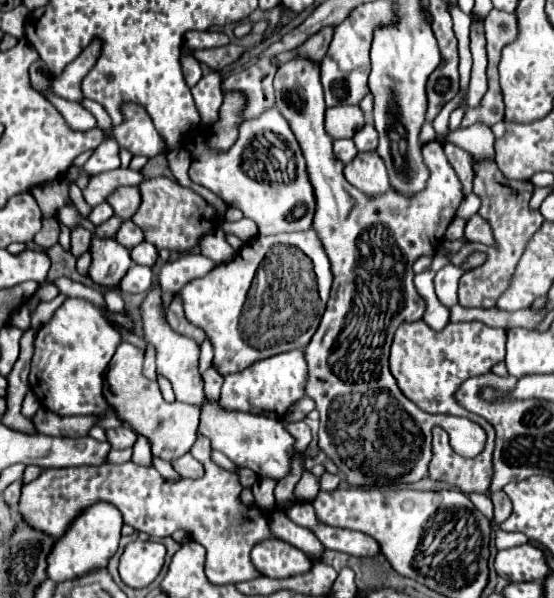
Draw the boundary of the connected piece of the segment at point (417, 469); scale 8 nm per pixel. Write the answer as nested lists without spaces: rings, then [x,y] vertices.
[[[296,56],[290,62],[282,64],[274,78],[276,90],[276,108],[288,120],[302,154],[306,158],[306,174],[314,188],[316,214],[312,228],[320,236],[324,250],[332,264],[332,290],[322,322],[306,348],[306,362],[310,366],[310,378],[306,384],[306,396],[316,402],[320,412],[320,436],[318,446],[328,458],[344,472],[344,480],[350,486],[394,486],[394,484],[414,484],[428,476],[428,464],[432,460],[432,428],[452,428],[452,440],[466,440],[466,456],[472,458],[482,452],[486,434],[474,422],[456,416],[432,416],[420,410],[410,402],[398,388],[394,376],[388,370],[388,354],[396,328],[402,322],[420,320],[426,302],[414,288],[412,264],[418,256],[432,256],[436,246],[442,242],[442,236],[452,222],[458,204],[462,202],[462,186],[448,164],[442,144],[432,140],[422,146],[424,164],[430,172],[426,188],[414,196],[404,196],[402,192],[390,188],[388,192],[368,198],[358,188],[354,188],[342,174],[344,164],[332,152],[330,136],[324,130],[324,90],[320,82],[318,62]]]

